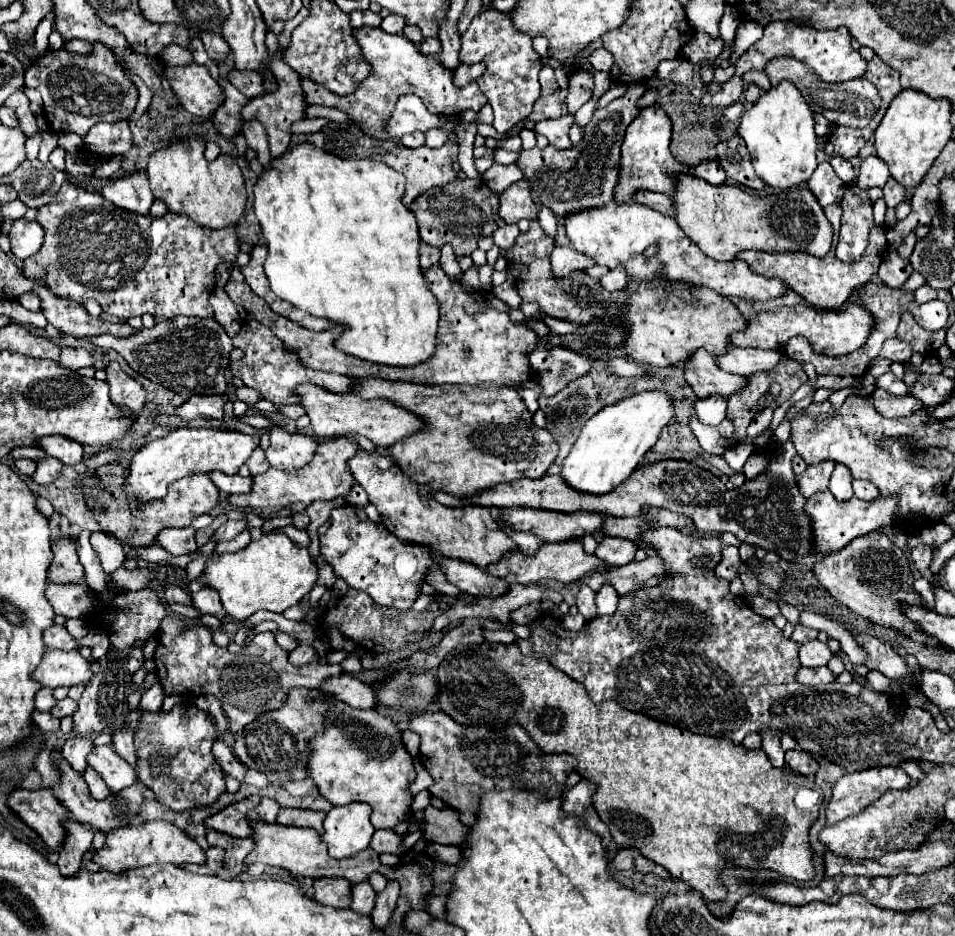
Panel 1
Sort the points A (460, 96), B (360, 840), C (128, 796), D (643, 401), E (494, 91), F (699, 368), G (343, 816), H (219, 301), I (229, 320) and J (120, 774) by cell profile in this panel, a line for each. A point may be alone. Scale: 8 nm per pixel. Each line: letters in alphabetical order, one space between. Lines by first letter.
A
B G
C
D
E
F
H I
J

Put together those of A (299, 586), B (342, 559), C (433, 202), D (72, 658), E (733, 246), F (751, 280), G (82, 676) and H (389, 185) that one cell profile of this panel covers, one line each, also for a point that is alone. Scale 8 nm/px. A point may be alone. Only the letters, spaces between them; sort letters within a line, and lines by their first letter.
A
B
C
D G
E
F
H

